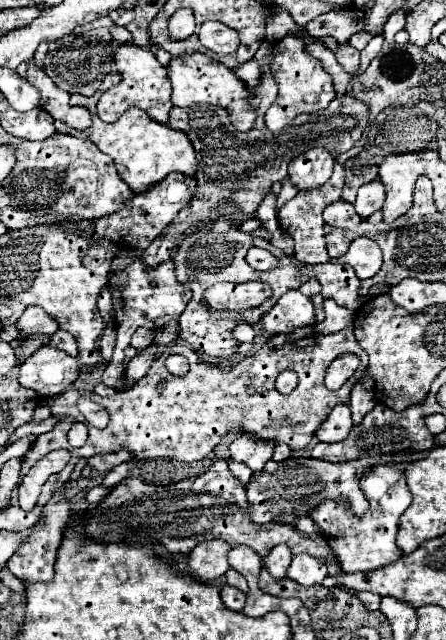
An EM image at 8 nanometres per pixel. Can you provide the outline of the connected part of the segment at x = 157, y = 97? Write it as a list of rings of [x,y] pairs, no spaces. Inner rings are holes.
[[[119,43],[115,47],[115,53],[113,53],[113,59],[115,59],[115,67],[117,71],[121,73],[121,83],[107,89],[99,103],[97,103],[97,111],[99,111],[99,117],[103,121],[117,121],[121,117],[121,113],[125,109],[129,109],[131,105],[143,109],[149,113],[151,119],[159,121],[159,123],[165,123],[167,117],[169,117],[169,111],[171,111],[171,83],[167,79],[167,69],[157,61],[157,57],[153,55],[151,49],[147,47],[137,47],[133,43]]]

